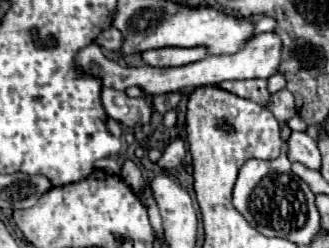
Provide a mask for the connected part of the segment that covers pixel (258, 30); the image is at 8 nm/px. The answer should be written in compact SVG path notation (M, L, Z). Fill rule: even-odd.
M257 16L257 18L253 18L253 24L255 24L253 34L263 34L263 32L275 30L275 20L269 16Z

